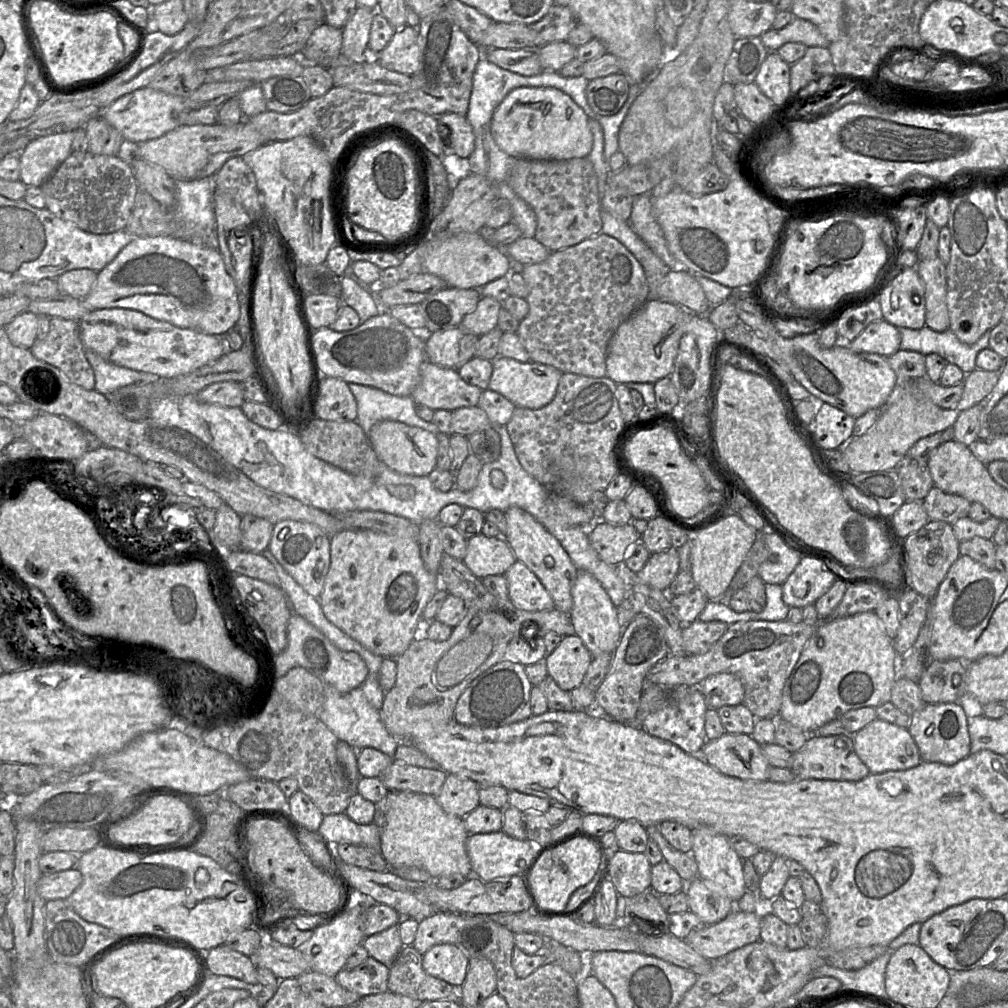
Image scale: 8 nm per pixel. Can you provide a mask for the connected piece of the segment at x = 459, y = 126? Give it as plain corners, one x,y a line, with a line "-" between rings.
446,112
438,116
438,121
450,130
448,138
444,140
449,151
461,158
469,158
474,151
475,136
466,116

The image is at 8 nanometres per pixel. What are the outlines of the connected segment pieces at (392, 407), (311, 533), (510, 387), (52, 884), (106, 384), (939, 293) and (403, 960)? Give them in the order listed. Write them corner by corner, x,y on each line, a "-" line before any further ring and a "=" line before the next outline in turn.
355,383
348,387
357,403
357,424
368,438
371,427
383,420
402,422
431,432
440,433
438,427
418,417
415,412
416,403
410,396
394,396
380,389
=
282,520
273,525
268,549
284,570
311,596
318,598
330,567
330,536
315,524
=
499,356
492,361
493,370
489,389
500,393
510,400
515,407
539,409
549,404
557,391
562,372
551,365
=
76,868
42,875
37,883
39,896
45,901
67,899
82,883
83,876
=
85,349
85,356
94,371
94,390
105,396
109,396
117,389
130,384
151,382
161,378
152,373
115,365
88,349
=
936,257
919,261
915,269
925,287
925,325
938,332
948,330
950,317
946,301
946,266
=
403,946
389,967
387,988
420,1001
458,999
458,988
423,970
422,955
412,946

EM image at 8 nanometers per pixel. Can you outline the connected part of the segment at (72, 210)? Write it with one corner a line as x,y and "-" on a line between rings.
71,154
42,184
45,205
57,217
75,223
80,229
93,234
108,234
125,229
139,185
131,165
117,156

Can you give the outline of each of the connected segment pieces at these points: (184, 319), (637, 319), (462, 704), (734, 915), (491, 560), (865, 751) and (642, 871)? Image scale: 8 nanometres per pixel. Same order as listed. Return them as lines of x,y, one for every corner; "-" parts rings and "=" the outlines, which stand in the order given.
176,237
132,238
116,258
98,272
91,292
83,299
89,311
108,308
137,310
154,319
204,334
224,336
240,318
240,293
215,247
=
648,299
627,320
622,322
607,346
606,376
619,383
653,383
671,375
678,354
679,343
685,333
685,325
694,317
700,316
691,309
659,299
=
506,657
481,673
464,690
454,710
454,720
460,724
478,727
500,727
531,717
530,693
533,685
525,666
=
736,908
722,921
692,930
685,941
698,954
708,960
713,960
760,940
761,911
742,912
=
482,533
467,540
463,563
478,578
504,575
516,557
503,537
488,537
=
874,719
852,736
854,750
870,773
882,773
892,770
906,770
922,761
918,747
907,728
897,726
881,719
=
619,849
608,860
608,876
617,893
625,898
634,897
651,889
652,865
644,853

